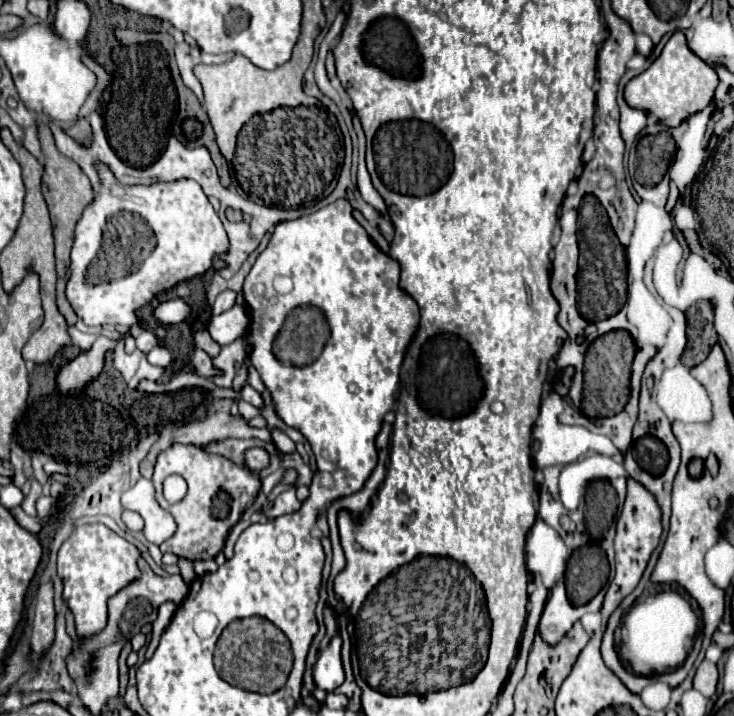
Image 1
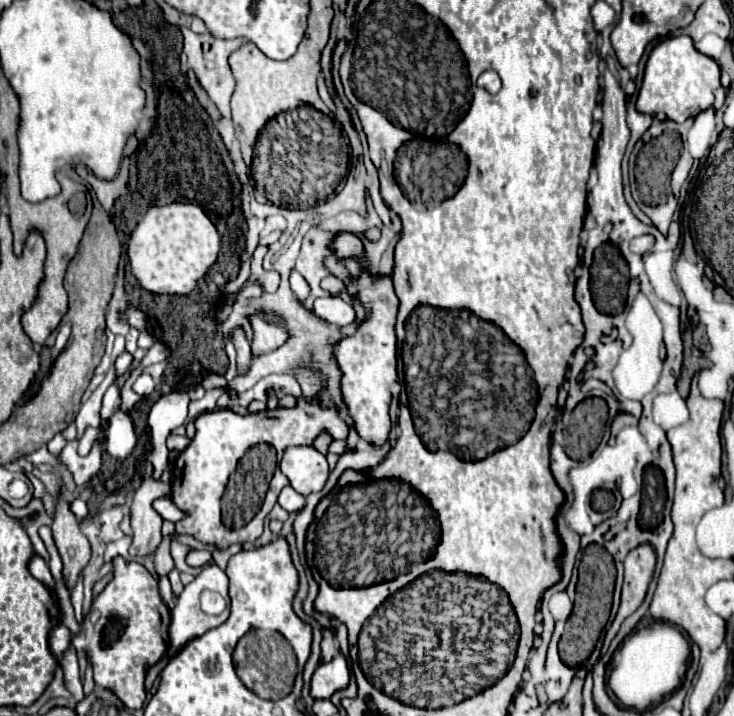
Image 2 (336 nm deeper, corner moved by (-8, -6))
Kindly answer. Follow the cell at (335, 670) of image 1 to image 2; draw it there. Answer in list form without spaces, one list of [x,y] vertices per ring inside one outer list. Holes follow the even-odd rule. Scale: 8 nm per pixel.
[[[338,654],[332,662],[322,662],[314,676],[312,676],[312,686],[310,686],[310,694],[312,698],[330,698],[334,692],[344,690],[350,682],[350,672],[348,672],[348,664],[346,657]]]

